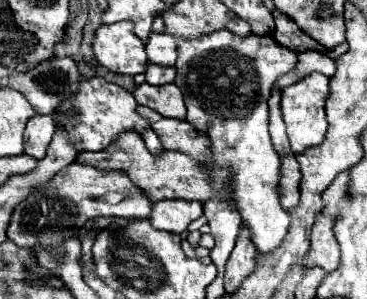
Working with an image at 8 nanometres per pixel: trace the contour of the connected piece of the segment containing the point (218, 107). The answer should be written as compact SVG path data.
M219 30L203 36L203 40L183 40L175 62L175 84L185 96L187 120L211 138L213 168L231 168L233 198L261 254L275 250L283 242L291 222L279 204L281 160L267 132L267 100L275 80L295 68L297 60L297 52L281 46L273 34L235 36L233 32Z

